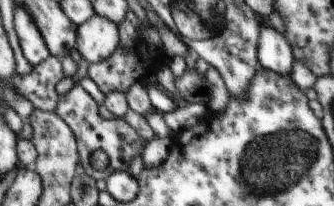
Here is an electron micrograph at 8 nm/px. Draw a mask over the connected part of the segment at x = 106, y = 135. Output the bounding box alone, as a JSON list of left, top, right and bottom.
[54,83,148,181]

